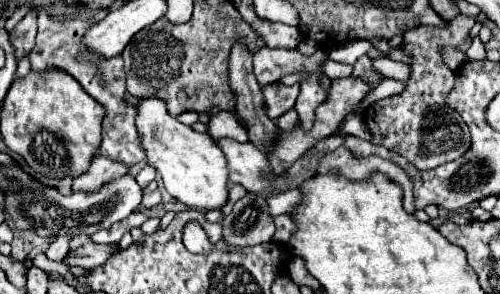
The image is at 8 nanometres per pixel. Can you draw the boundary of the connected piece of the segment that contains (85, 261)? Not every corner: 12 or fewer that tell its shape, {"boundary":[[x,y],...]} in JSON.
{"boundary":[[86,243],[68,251],[64,261],[96,269],[116,253],[118,243]]}

